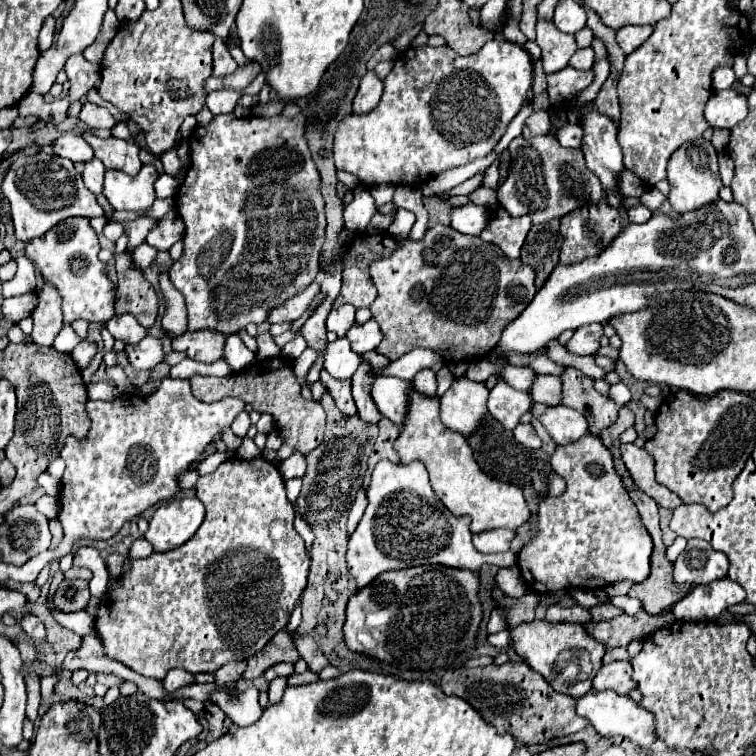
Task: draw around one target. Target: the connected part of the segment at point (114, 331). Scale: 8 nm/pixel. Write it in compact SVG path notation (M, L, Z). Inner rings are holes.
M122 314L122 316L110 318L108 332L116 340L122 340L124 344L138 344L146 336L146 328L142 328L132 314Z

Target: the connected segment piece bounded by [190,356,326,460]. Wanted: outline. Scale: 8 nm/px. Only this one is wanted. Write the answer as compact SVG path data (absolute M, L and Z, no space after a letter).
M282 356L268 358L268 360L256 360L248 370L232 374L228 378L212 378L212 376L192 376L190 378L192 392L202 402L216 402L226 396L242 398L246 404L250 404L256 412L272 414L276 420L276 428L282 436L282 448L274 452L272 456L280 456L286 460L288 456L300 452L308 456L316 446L320 446L324 438L324 420L326 412L320 402L316 400L304 400L300 394L300 382L296 374L292 372L292 364L284 360Z

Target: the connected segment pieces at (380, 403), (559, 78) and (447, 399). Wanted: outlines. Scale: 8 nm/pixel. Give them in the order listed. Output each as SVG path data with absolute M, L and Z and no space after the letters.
M376 376L370 388L370 396L380 410L396 426L402 426L408 410L408 392L412 382L392 378L392 376Z
M564 68L556 74L548 74L548 96L550 104L562 104L568 106L580 90L584 90L592 82L592 70L578 72L574 68Z
M456 378L446 394L440 398L440 418L444 426L460 432L462 436L470 436L488 414L488 394L490 392L486 384L468 378Z

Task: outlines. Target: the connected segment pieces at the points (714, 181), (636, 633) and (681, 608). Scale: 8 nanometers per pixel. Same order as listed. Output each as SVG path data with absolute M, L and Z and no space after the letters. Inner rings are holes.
M692 140L692 144L682 144L668 160L668 182L670 182L670 194L668 200L676 214L700 208L704 204L710 204L712 200L718 200L718 190L722 188L720 174L718 174L718 162L716 162L716 150L710 140Z
M640 610L636 614L620 614L612 620L604 622L588 622L586 628L590 630L590 635L598 642L602 642L606 648L616 648L616 646L628 646L632 640L642 640L650 636L658 628L666 628L674 622L672 612L656 614L650 616L648 612Z
M728 576L722 580L714 580L710 584L696 586L692 592L688 592L680 602L674 604L672 612L676 620L684 622L700 622L700 620L714 620L720 616L728 606L744 602L746 592L732 582Z

